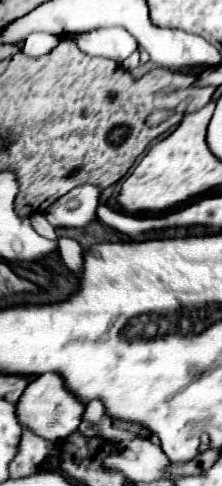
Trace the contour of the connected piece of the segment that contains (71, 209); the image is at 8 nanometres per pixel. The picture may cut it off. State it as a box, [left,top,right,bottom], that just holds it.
[44,186,100,228]

